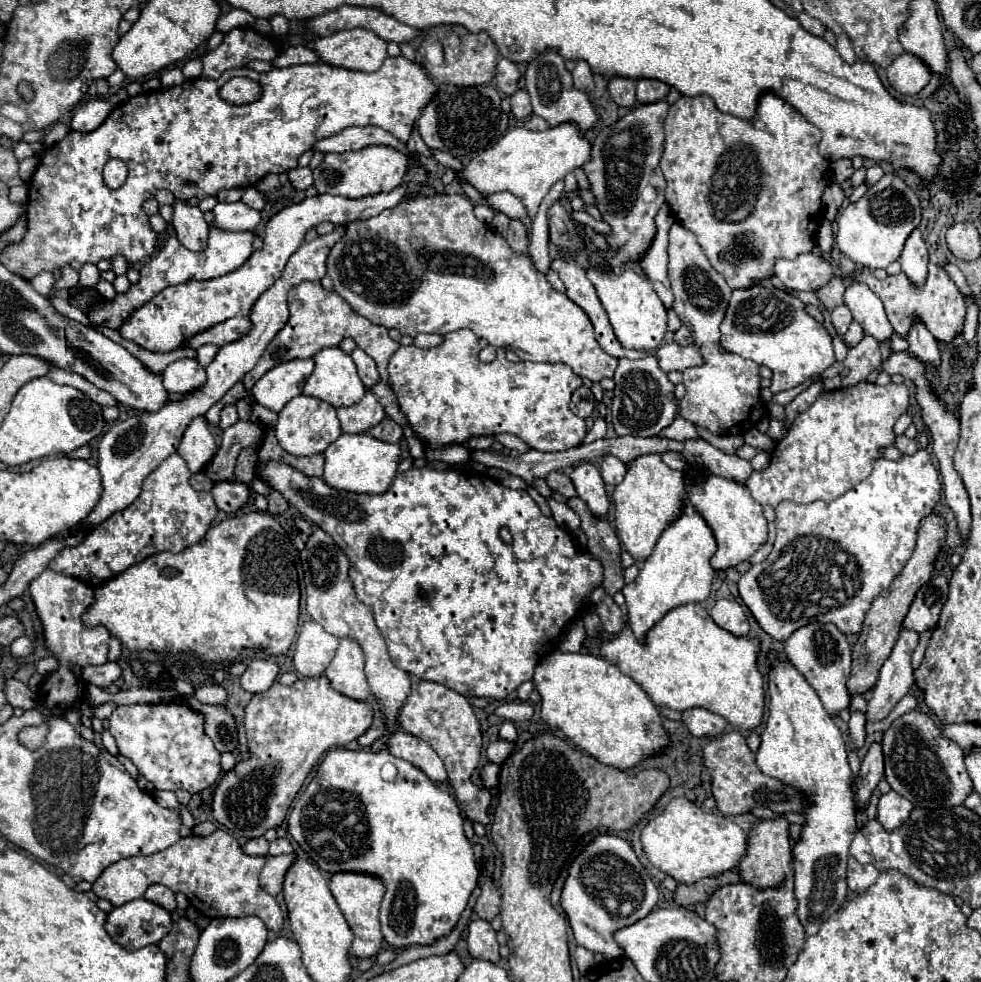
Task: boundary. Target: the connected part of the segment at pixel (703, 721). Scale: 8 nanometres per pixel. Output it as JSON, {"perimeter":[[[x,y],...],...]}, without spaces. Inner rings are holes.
{"perimeter":[[[689,708],[683,712],[683,722],[689,728],[689,732],[697,738],[715,738],[719,736],[725,726],[727,720],[719,714],[713,714],[705,708]]]}

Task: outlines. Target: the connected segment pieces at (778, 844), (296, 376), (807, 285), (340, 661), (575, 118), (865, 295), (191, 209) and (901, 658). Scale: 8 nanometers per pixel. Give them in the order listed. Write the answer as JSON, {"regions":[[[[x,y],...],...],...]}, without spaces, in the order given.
{"regions":[[[[779,816],[779,818],[753,822],[747,840],[747,852],[739,864],[741,880],[755,888],[779,886],[785,878],[791,876],[793,872],[791,862],[793,862],[793,854],[791,854],[791,840],[789,840],[789,820]]],[[[289,360],[271,368],[253,388],[251,396],[265,408],[281,412],[281,408],[303,392],[305,380],[313,372],[313,360]]],[[[801,254],[795,260],[777,260],[775,276],[793,290],[817,290],[829,276],[833,276],[833,264],[817,258],[815,254]]],[[[341,638],[335,658],[325,670],[325,676],[337,692],[355,700],[367,700],[371,690],[363,666],[365,654],[361,646],[353,638]]],[[[549,50],[549,52],[537,56],[527,66],[525,88],[527,88],[529,98],[531,98],[533,114],[537,114],[543,120],[547,120],[549,126],[559,126],[563,122],[575,122],[581,132],[587,132],[587,130],[591,130],[597,124],[597,114],[595,114],[587,94],[585,92],[577,92],[573,88],[571,72],[565,68],[565,60],[555,50]]],[[[845,278],[845,304],[849,306],[853,320],[863,326],[863,334],[873,336],[877,342],[887,342],[893,328],[887,320],[883,302],[869,290],[869,286]]],[[[185,200],[173,202],[173,228],[179,242],[189,250],[205,248],[209,224],[203,218],[203,212],[197,206],[187,204]]],[[[903,630],[899,640],[885,660],[879,680],[873,688],[873,698],[867,704],[867,720],[883,720],[893,710],[893,706],[909,692],[913,686],[911,654],[919,644],[919,634],[913,630]]]]}

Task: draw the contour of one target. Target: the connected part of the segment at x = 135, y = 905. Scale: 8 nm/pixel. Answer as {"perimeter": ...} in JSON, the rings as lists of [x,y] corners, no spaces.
{"perimeter":[[[137,898],[113,908],[105,922],[106,931],[119,946],[139,950],[157,944],[171,930],[171,916],[165,908]]]}

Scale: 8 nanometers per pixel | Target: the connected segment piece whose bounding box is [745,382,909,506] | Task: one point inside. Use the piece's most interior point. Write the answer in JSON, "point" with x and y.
{"point":[831,447]}

